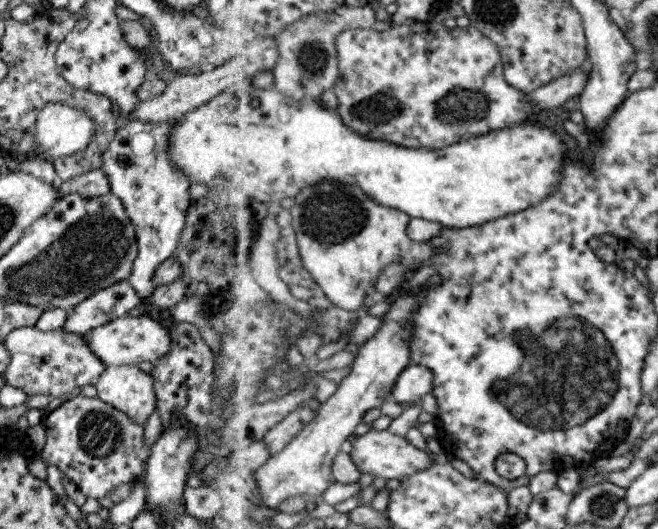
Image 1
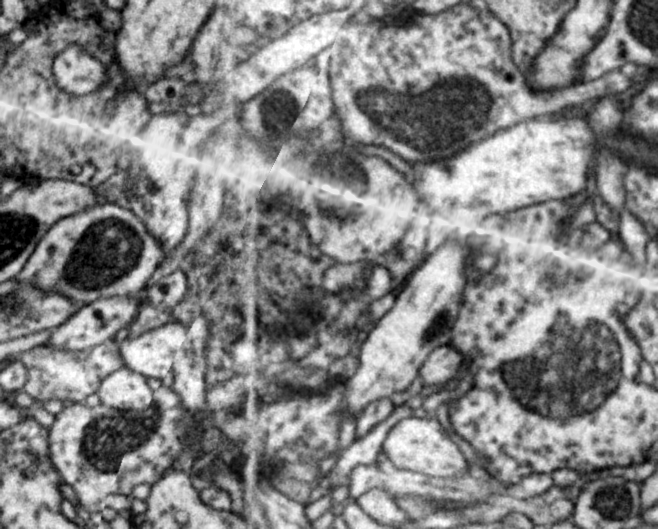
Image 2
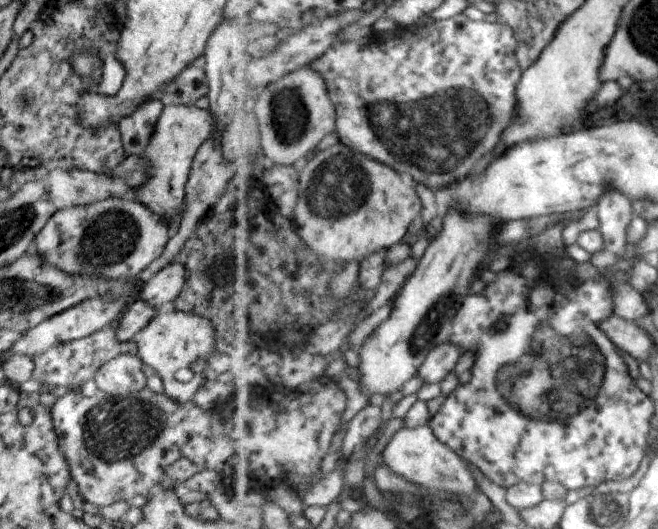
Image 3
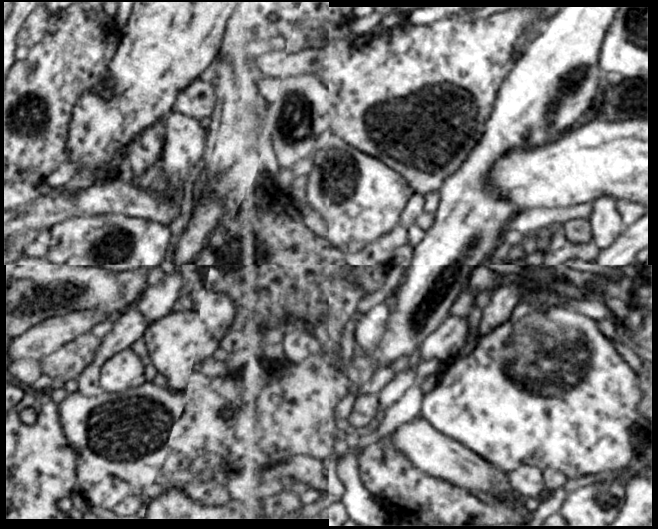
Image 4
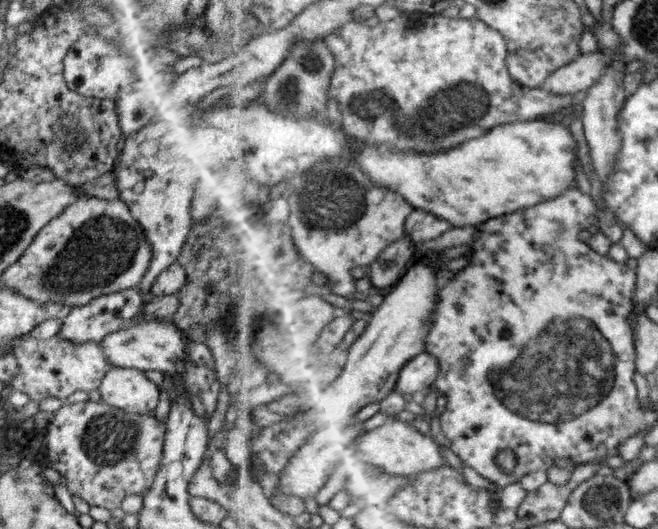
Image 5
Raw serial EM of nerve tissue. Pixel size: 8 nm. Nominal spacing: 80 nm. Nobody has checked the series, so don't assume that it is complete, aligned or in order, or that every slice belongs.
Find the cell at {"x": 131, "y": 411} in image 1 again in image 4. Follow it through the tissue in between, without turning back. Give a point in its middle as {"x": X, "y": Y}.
{"x": 124, "y": 371}

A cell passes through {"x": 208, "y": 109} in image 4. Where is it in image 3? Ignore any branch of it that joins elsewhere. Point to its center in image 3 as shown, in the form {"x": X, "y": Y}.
{"x": 188, "y": 86}

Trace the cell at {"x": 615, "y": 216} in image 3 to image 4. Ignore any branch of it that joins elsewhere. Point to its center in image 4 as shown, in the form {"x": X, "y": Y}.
{"x": 608, "y": 225}

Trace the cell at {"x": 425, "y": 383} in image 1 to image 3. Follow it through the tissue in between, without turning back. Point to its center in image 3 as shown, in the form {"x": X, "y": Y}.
{"x": 444, "y": 359}

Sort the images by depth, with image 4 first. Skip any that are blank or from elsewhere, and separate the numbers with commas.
4, 3, 2, 5, 1

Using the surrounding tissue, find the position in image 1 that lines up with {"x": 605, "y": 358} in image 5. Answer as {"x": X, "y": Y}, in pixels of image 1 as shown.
{"x": 608, "y": 364}

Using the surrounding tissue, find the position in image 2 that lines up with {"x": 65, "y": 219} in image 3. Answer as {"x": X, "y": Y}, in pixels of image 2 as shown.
{"x": 67, "y": 230}

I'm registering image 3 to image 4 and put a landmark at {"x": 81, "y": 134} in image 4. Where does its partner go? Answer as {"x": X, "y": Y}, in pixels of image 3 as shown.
{"x": 81, "y": 121}

